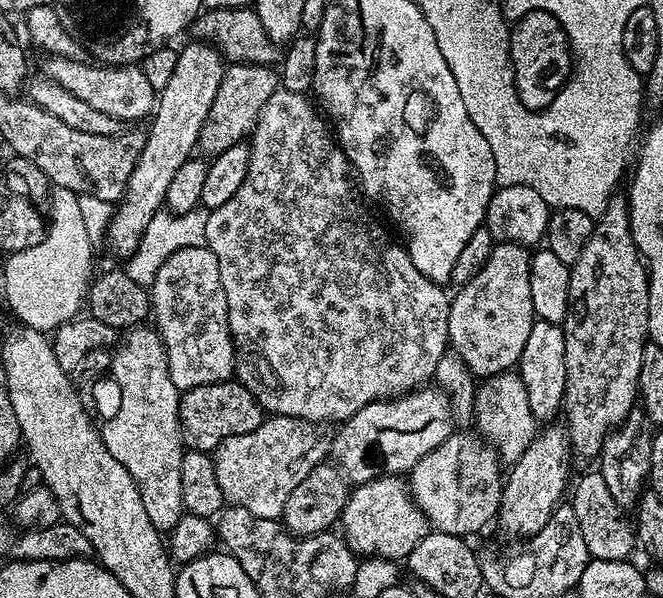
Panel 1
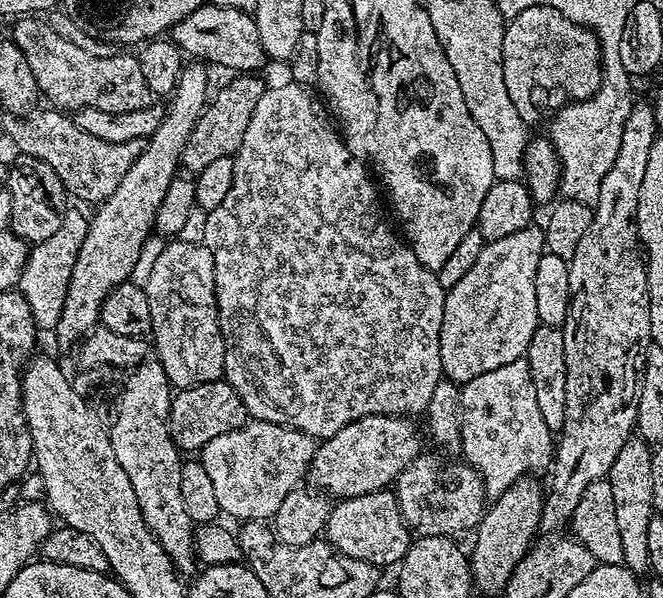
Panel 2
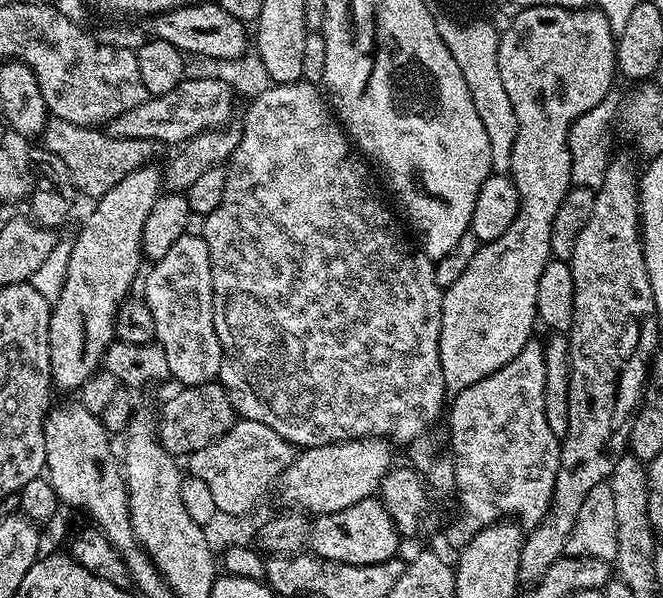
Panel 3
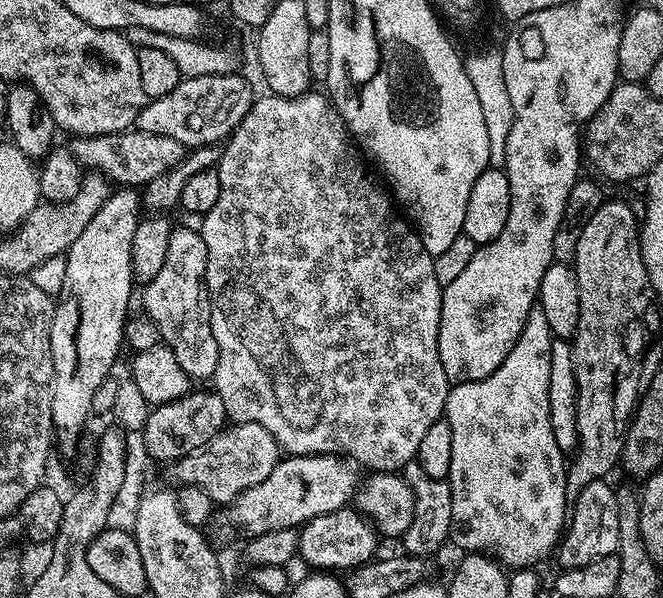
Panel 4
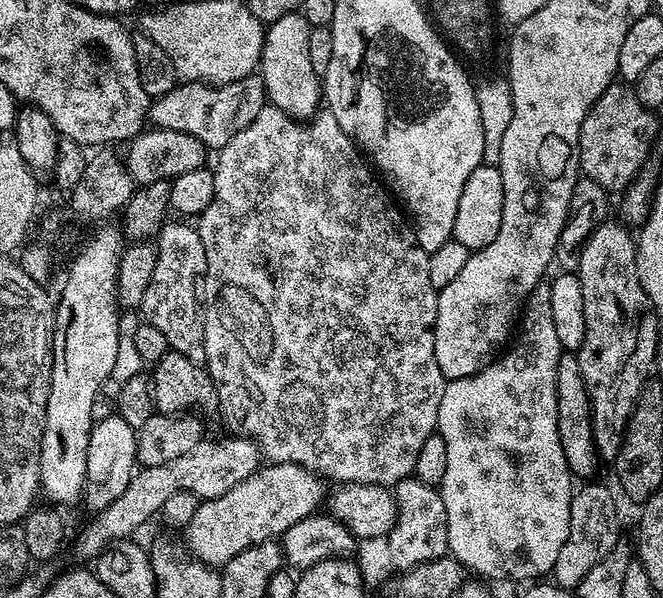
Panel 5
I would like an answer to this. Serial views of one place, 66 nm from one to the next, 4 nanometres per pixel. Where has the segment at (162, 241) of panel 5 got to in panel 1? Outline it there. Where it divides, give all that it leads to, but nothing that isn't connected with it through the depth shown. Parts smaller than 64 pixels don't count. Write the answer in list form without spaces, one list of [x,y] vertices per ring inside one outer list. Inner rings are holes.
[[[206,246],[203,248],[183,248],[158,270],[150,285],[150,316],[164,343],[164,353],[170,366],[170,379],[174,386],[186,393],[194,386],[210,386],[214,382],[233,379],[236,370],[236,348],[228,325],[226,290],[222,290],[222,278],[218,274],[218,258]]]

